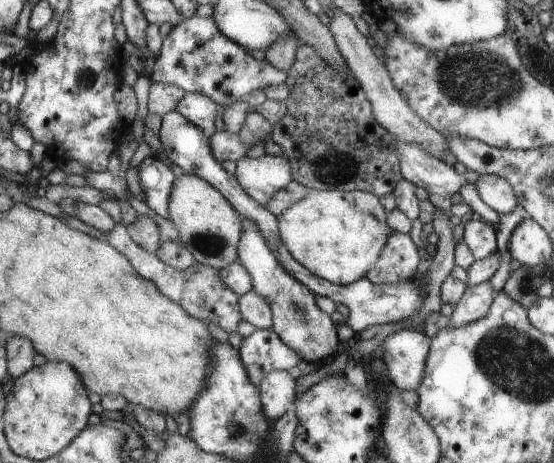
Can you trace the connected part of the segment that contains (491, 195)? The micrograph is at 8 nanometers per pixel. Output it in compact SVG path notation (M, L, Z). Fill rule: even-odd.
M483 175L475 184L475 189L485 205L499 215L508 215L517 208L517 197L505 179L493 175Z

